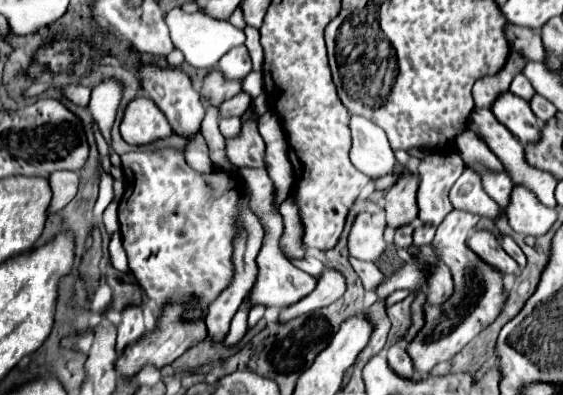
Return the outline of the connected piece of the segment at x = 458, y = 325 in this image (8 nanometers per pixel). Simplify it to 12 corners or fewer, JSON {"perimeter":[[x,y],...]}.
{"perimeter":[[453,210],[433,250],[455,290],[425,304],[407,344],[417,372],[451,360],[501,314],[503,274],[467,236],[477,214]]}

